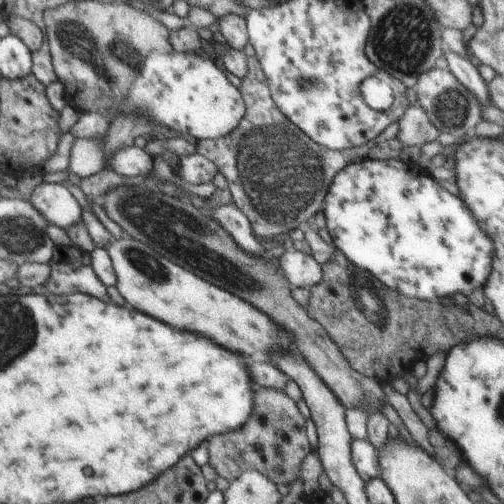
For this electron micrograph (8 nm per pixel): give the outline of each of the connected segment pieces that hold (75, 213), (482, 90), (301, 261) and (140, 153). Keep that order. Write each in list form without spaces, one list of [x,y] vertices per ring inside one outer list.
[[[54,181],[40,184],[32,192],[30,201],[52,226],[67,230],[80,222],[82,212],[80,204],[64,184]]]
[[[446,49],[445,56],[448,67],[456,76],[456,80],[460,80],[460,84],[464,84],[464,88],[468,88],[476,96],[476,100],[480,102],[482,108],[488,106],[490,104],[489,88],[481,78],[478,68],[468,58],[464,58],[452,50]]]
[[[283,251],[280,266],[286,278],[296,287],[312,287],[318,285],[323,278],[321,265],[310,253]]]
[[[136,145],[120,148],[110,160],[110,169],[125,177],[143,176],[151,173],[153,168],[152,157]]]

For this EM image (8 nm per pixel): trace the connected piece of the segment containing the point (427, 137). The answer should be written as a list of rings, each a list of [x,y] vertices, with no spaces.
[[[411,105],[410,109],[398,121],[399,132],[397,140],[404,146],[422,147],[423,144],[438,140],[441,134],[438,128],[430,122],[426,110],[422,106]]]

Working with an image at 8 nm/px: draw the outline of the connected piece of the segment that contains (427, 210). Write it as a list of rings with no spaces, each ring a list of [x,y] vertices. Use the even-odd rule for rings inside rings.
[[[366,157],[362,161],[356,163],[350,163],[343,170],[340,170],[333,180],[329,184],[329,190],[325,197],[323,205],[324,218],[326,218],[326,229],[330,233],[332,240],[334,241],[335,248],[340,250],[343,255],[354,264],[354,275],[363,274],[365,281],[368,285],[375,285],[373,279],[377,279],[380,283],[384,284],[388,288],[398,292],[402,296],[408,296],[408,298],[422,301],[422,304],[426,304],[426,308],[434,306],[438,303],[438,299],[446,296],[454,296],[456,292],[464,295],[471,294],[474,290],[484,288],[486,284],[486,274],[492,272],[492,262],[494,262],[494,246],[492,242],[486,238],[486,234],[478,228],[478,224],[472,220],[472,214],[470,210],[466,208],[468,204],[456,195],[451,194],[448,190],[440,186],[439,182],[432,178],[425,170],[416,167],[415,165],[407,162],[407,166],[402,164],[402,168],[398,168],[402,162],[384,162],[380,160],[373,160]]]

